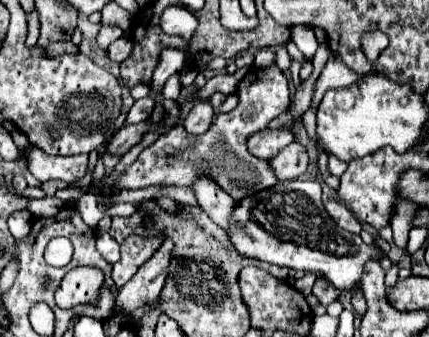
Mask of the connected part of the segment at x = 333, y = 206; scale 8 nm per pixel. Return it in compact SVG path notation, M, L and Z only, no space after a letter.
M327 201L325 203L325 209L327 213L331 215L331 219L339 225L339 227L345 227L345 229L355 229L355 233L359 235L361 233L361 223L355 219L355 215L339 201Z

